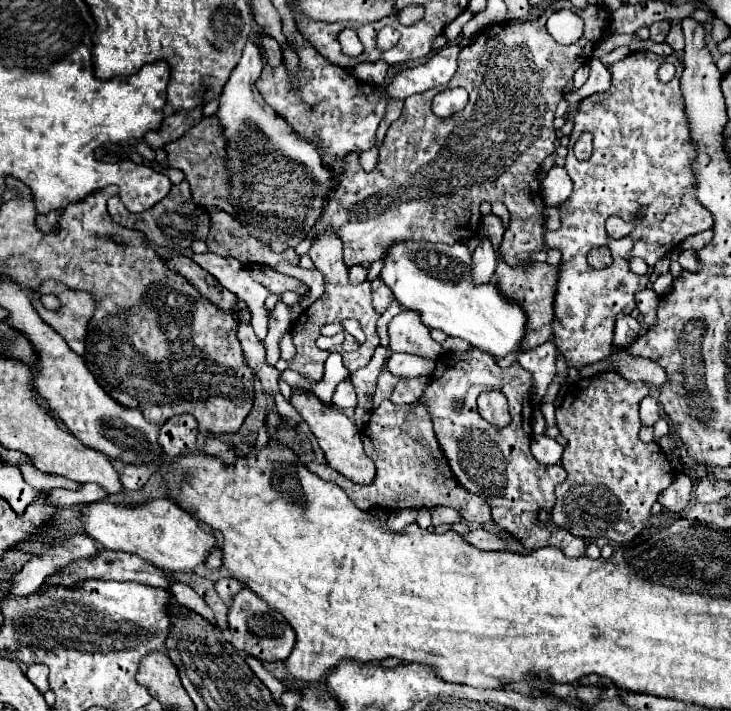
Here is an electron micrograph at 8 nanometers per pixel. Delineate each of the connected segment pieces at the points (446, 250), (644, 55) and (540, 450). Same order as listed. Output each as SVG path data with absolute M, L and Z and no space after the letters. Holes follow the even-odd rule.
M404 241L394 243L386 255L382 257L384 265L380 271L380 279L392 289L394 299L400 303L406 311L420 313L420 319L430 329L440 329L450 337L460 337L478 347L480 351L486 351L494 357L504 357L506 353L512 353L520 347L520 341L526 333L526 315L524 311L500 295L494 283L486 285L474 285L470 279L470 251L466 241L456 241L452 247L444 243L416 243L416 241Z
M632 51L628 57L612 63L608 67L612 85L606 93L596 93L578 103L578 111L574 115L574 129L568 141L568 155L564 169L568 171L574 189L568 197L568 203L560 203L560 229L546 231L544 243L548 249L558 249L562 253L560 261L560 275L556 283L556 323L552 323L552 341L556 343L558 351L564 355L568 367L582 369L586 365L598 363L612 353L612 333L614 333L614 319L618 313L632 313L636 309L636 291L646 289L648 279L652 275L654 263L668 253L672 253L686 237L712 229L712 215L696 201L696 185L690 163L694 161L694 147L688 133L688 121L684 115L684 99L680 93L680 75L682 63L678 57L658 57L652 51ZM668 61L676 67L676 77L670 83L660 83L656 79L658 67ZM580 133L592 133L592 157L588 161L578 161L572 153L572 147ZM610 215L622 217L626 223L634 221L638 215L644 215L642 221L632 229L630 235L622 239L622 247L618 249L618 239L610 239L606 233L606 219ZM594 247L608 247L612 253L614 263L606 269L592 269L586 261L586 255ZM630 257L642 257L648 263L646 275L632 275L628 269Z
M542 433L542 435L534 435L532 445L530 445L530 451L532 451L532 455L534 455L534 459L538 463L556 465L562 459L564 447L556 439L552 439L552 437L548 437L548 435Z

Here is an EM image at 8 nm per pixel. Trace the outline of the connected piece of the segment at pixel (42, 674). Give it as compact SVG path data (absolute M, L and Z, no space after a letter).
M30 665L26 671L26 677L40 693L48 691L48 669L44 665Z

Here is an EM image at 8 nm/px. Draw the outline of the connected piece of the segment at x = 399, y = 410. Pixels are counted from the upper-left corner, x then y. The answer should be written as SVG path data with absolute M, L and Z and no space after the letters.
M382 401L378 409L374 409L368 427L362 431L364 451L376 465L376 479L372 485L360 487L338 475L330 465L308 463L308 469L324 481L332 481L344 489L344 493L352 499L352 503L364 511L368 509L386 509L386 511L400 511L400 509L434 509L434 507L454 507L464 521L484 527L490 521L490 507L484 499L474 493L462 489L438 447L434 437L432 421L428 417L426 407L420 405L394 405L392 401Z

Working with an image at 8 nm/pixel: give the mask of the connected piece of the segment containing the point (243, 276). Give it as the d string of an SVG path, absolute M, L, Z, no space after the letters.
M204 253L192 255L192 261L206 269L222 287L226 287L230 293L234 293L248 305L252 313L252 329L258 335L258 339L264 341L268 333L268 311L264 309L268 291L260 283L256 283L236 259L224 259L214 253Z

